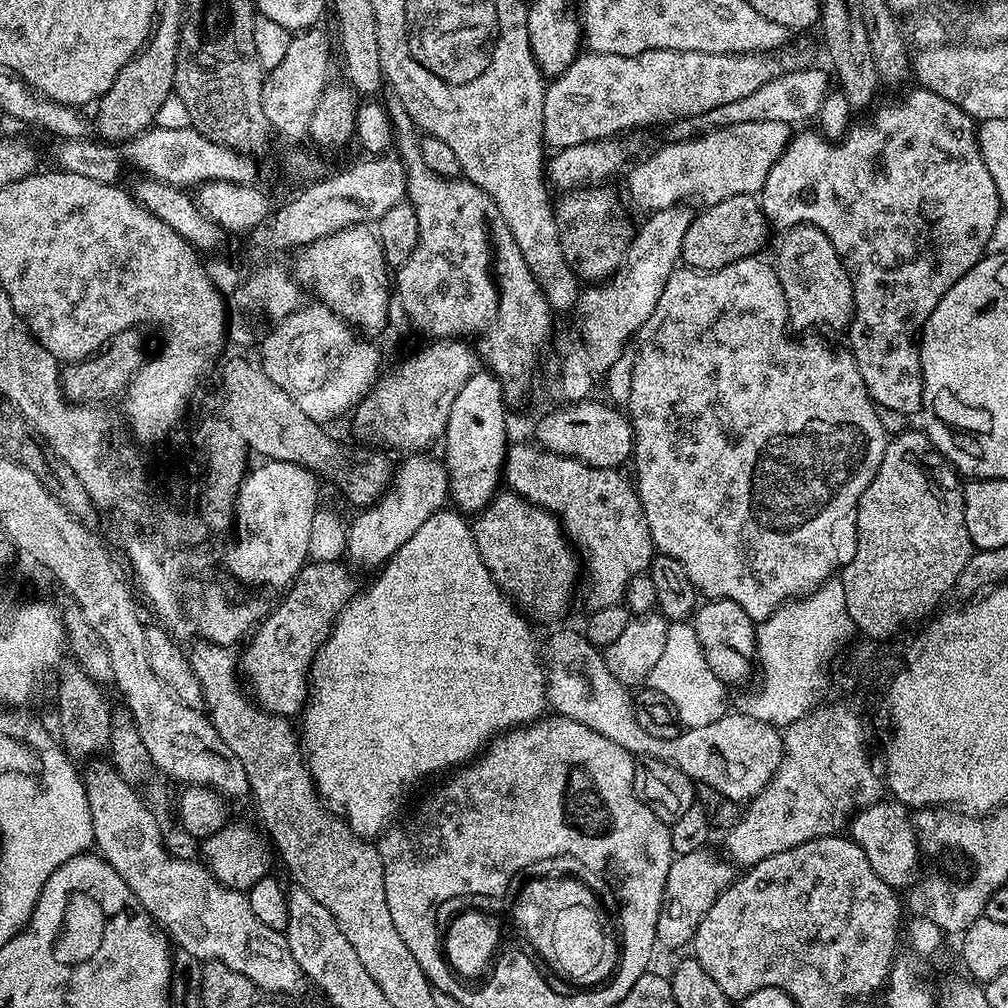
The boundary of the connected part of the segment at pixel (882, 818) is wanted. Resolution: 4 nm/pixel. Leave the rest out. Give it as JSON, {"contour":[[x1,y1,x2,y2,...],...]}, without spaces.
{"contour":[[881,802,861,808,850,821,851,839,855,840,858,846,862,846,862,854,870,858,874,874,878,874,882,882,897,890,905,889,913,883,921,871,920,860,922,864,920,845,916,843,916,829,909,815,908,818,906,815,908,814,901,805,895,802]]}

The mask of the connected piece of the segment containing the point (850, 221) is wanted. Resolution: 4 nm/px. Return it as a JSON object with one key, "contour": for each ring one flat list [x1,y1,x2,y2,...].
{"contour":[[916,86,913,89,913,92,906,93,901,100,896,100,893,104,884,104,880,109,877,107,871,113,872,120,866,121,865,124,853,123,841,140,833,142,816,130,797,131,788,141,786,150,781,154,778,162,770,170,764,189,758,193,762,210,773,225,813,224,826,234,826,238,830,238,830,242,834,242,834,250,838,250,838,254,844,260,854,290,856,310,851,324,846,329,846,337,848,336,849,344,847,347,858,366,858,374,862,374,862,382,866,382,866,390,873,404,886,410,898,410,898,414,909,418,915,417,915,412,917,415,924,406,924,383,920,361,920,334,924,330,924,324,930,318,930,314,934,314,934,306,942,302,942,294,946,294,946,290,950,290,950,286,954,286,954,282,958,282,958,278,962,278,962,274,966,274,966,270,974,267,988,252,994,222,998,222,1002,211,994,178,990,178,990,170,986,170,984,155,980,153,978,132,972,117,965,114,958,106,954,106,954,102,934,94,929,88]]}

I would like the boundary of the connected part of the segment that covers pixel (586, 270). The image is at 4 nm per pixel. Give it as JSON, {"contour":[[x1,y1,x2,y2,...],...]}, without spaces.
{"contour":[[597,186,595,188,577,188,563,193,564,196,554,204,554,215,558,234,560,235,560,245,562,254,566,262,577,277,584,282,603,282,609,276,619,272,620,265,624,262,624,256,628,253,630,243,630,228,628,224,620,217,620,200,614,193,608,189,608,186]]}

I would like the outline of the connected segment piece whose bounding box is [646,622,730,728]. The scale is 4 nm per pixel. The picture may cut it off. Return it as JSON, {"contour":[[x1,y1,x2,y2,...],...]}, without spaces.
{"contour":[[688,622,669,623,666,646,654,670,650,670,646,684,649,689,661,692,669,699,684,728,710,726,710,722,718,722,718,718,727,716,730,711,729,689,720,681,718,674,710,670,710,662,706,662,706,654,702,654,702,642,698,642,698,634]]}

